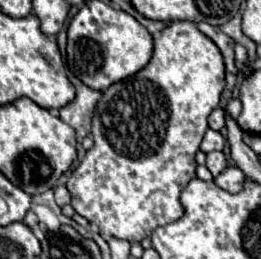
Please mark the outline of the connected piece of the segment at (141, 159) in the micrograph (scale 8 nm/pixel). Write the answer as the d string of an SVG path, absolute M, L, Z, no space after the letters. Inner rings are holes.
M190 21L168 25L154 41L150 63L136 75L110 85L102 93L92 117L94 147L86 151L86 157L66 183L74 211L94 223L102 235L112 235L130 243L138 243L150 237L154 229L182 219L184 207L180 203L180 193L182 187L196 177L198 165L194 157L208 129L208 115L220 105L224 87L224 61L214 41L202 35Z

